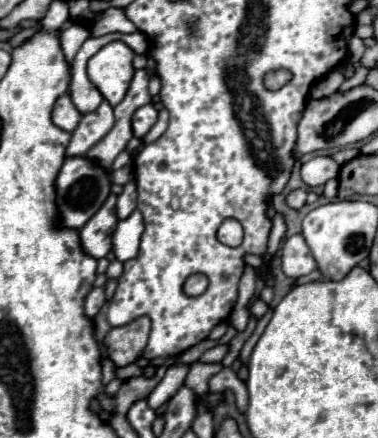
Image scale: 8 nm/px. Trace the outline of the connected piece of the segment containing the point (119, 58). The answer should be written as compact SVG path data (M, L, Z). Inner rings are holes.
M110 42L88 60L88 78L112 104L120 104L134 76L134 52L124 42Z

